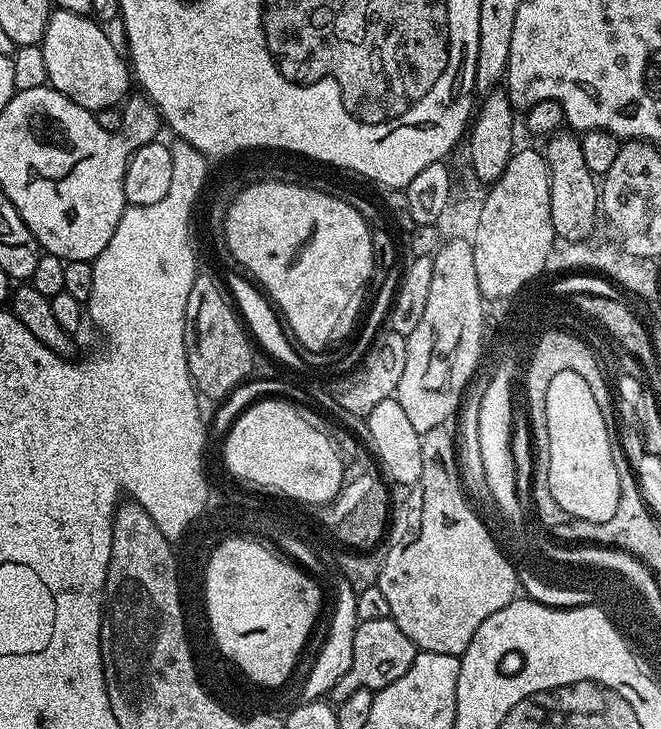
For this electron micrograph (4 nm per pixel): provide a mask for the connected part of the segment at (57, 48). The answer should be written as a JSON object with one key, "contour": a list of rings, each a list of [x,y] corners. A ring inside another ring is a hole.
{"contour":[[[56,8],[48,17],[44,38],[39,43],[42,58],[46,60],[48,84],[88,114],[117,107],[130,92],[129,65],[121,49],[119,52],[112,45],[111,38],[103,30],[91,15]]]}

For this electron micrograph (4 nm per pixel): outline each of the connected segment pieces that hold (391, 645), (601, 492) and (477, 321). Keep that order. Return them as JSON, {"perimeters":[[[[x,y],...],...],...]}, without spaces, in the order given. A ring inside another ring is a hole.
{"perimeters":[[[[392,619],[379,620],[378,622],[359,622],[354,634],[354,658],[350,658],[350,670],[342,674],[342,678],[332,687],[330,693],[333,701],[339,702],[350,698],[354,690],[368,688],[374,694],[382,691],[390,682],[402,678],[406,670],[410,670],[410,662],[414,662],[418,649]]],[[[564,373],[564,375],[556,376],[556,380],[552,381],[552,386],[548,392],[548,412],[546,413],[547,429],[550,430],[550,468],[549,468],[549,486],[551,494],[551,503],[557,504],[565,513],[565,517],[573,520],[585,520],[586,522],[606,522],[610,518],[614,518],[614,510],[618,510],[618,494],[620,487],[618,486],[618,470],[614,470],[614,461],[610,455],[610,437],[605,436],[604,424],[601,423],[600,412],[597,411],[593,403],[592,396],[589,396],[587,385],[584,381],[572,373]]],[[[445,239],[432,256],[432,265],[434,275],[426,298],[426,310],[417,328],[407,337],[406,371],[402,373],[402,382],[398,382],[394,397],[408,415],[414,430],[420,433],[447,425],[447,420],[461,411],[464,388],[482,361],[483,338],[486,335],[486,298],[480,292],[478,273],[474,271],[472,241]]]]}

